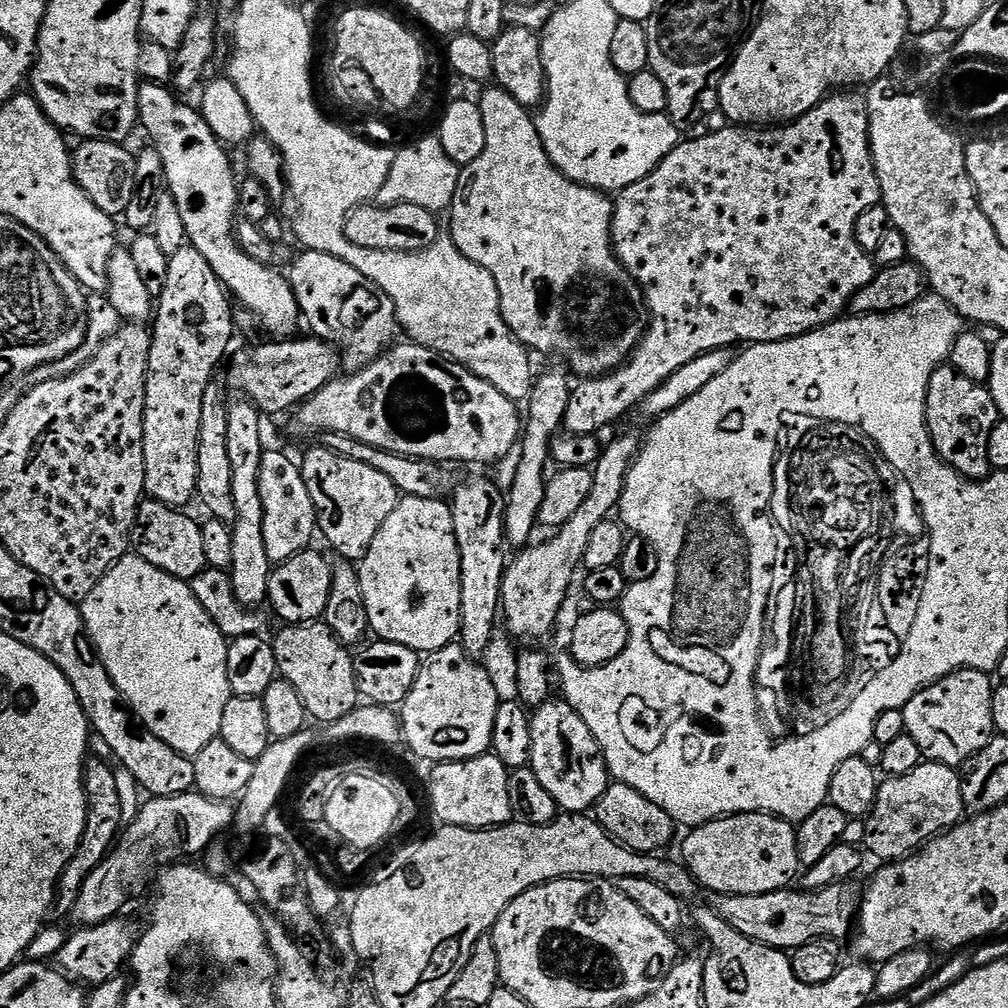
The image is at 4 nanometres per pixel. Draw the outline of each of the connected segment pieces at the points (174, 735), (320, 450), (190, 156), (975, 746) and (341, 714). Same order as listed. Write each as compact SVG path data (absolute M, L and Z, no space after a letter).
M129 554L106 573L98 586L94 586L92 593L82 601L82 611L92 647L106 666L114 686L122 690L124 703L148 731L162 738L166 746L174 746L174 750L193 758L202 746L219 737L222 713L226 710L226 702L233 697L228 677L230 640L214 626L210 614L206 614L185 581L158 570L158 566L150 566L141 556Z
M317 446L305 454L302 459L302 471L306 490L310 490L310 498L316 507L316 523L319 535L328 539L328 544L337 553L341 560L359 562L370 550L370 544L374 542L374 534L382 530L382 522L390 518L394 506L400 500L400 493L382 470L374 470L374 466L366 466L366 462L354 462L354 458L342 458L334 454L329 448Z
M141 83L138 90L138 124L162 158L166 188L182 214L187 243L198 250L206 262L210 262L210 270L214 270L225 289L237 301L240 299L239 303L276 335L273 337L291 337L299 324L301 327L302 317L298 298L287 275L262 262L254 262L236 237L240 189L232 160L228 157L229 149L214 134L214 130L210 130L199 111L193 105L191 108L183 104L179 98L168 84Z
M962 668L951 672L941 680L926 685L912 695L910 702L906 702L902 709L904 730L910 738L914 738L920 755L925 761L959 769L970 758L974 758L974 754L978 754L978 750L982 750L982 746L986 746L992 741L996 732L994 714L992 713L993 687L994 680L989 673L979 672L978 669Z
M324 622L290 624L281 629L272 640L276 671L298 690L298 698L302 698L302 706L309 717L313 721L321 720L324 726L346 718L346 714L356 709L362 700L356 685L353 653Z

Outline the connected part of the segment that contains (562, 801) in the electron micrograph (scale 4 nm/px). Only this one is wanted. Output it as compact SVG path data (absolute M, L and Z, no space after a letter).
M549 698L531 713L532 718L532 763L538 782L550 790L557 809L568 814L584 814L595 809L610 783L604 755L600 753L590 726L568 705L563 698Z

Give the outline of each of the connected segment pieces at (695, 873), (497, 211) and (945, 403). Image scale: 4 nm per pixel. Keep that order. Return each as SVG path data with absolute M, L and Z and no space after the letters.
M744 812L740 816L721 816L709 824L698 824L684 840L682 863L697 885L708 892L720 892L724 896L745 896L746 894L770 894L783 892L788 884L801 871L796 845L796 829L787 820L779 816L768 816L764 812Z
M485 87L483 89L485 92L478 96L482 118L486 122L486 150L482 150L482 154L478 154L478 158L474 158L474 162L461 167L458 186L450 209L450 217L452 216L450 238L458 246L458 250L462 250L462 254L466 254L466 258L470 258L470 262L478 262L478 266L490 270L490 274L496 279L496 285L499 288L502 318L506 322L506 326L510 326L514 335L524 343L525 348L529 350L537 348L538 351L545 352L548 356L561 356L569 364L567 367L573 373L577 372L577 377L604 376L607 372L612 372L615 368L620 367L635 352L640 344L640 339L648 330L650 319L650 309L646 303L644 289L620 264L616 250L612 247L613 201L605 193L599 192L597 188L588 188L584 184L566 178L566 174L559 172L554 166L554 162L550 162L550 158L542 146L542 138L536 129L533 113L529 109L523 108L515 98L510 98L510 94L505 88L488 87Z
M951 366L934 370L926 394L928 433L936 453L967 480L984 480L993 471L986 445L990 442L990 430L1000 419L998 406L984 384L966 378Z

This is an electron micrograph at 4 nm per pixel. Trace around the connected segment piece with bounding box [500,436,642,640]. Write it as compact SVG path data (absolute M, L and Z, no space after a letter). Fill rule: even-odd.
M616 436L609 444L603 445L601 454L592 468L594 486L582 502L582 507L561 526L545 544L533 543L525 547L504 569L504 581L500 591L502 620L520 640L540 640L552 632L556 619L560 616L560 607L568 596L568 587L584 563L586 545L590 543L590 534L603 520L609 519L619 509L622 490L626 478L632 469L632 463L640 455L641 437ZM533 547L533 548L532 548ZM525 551L525 552L524 552Z

